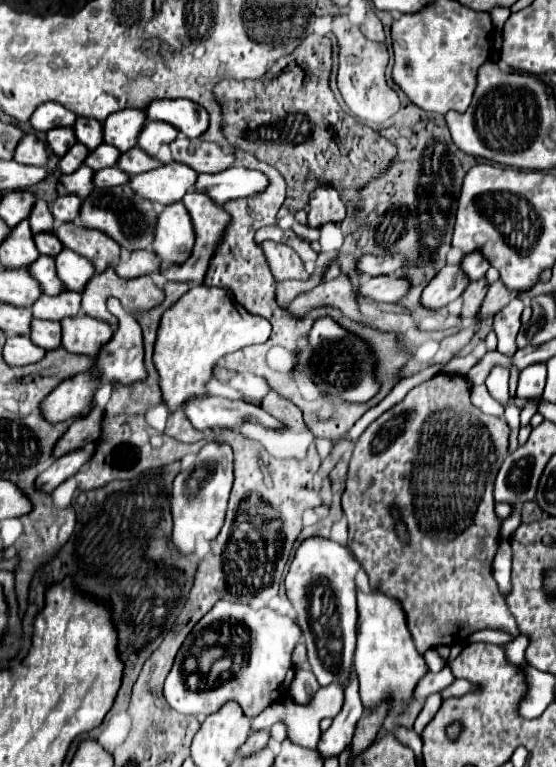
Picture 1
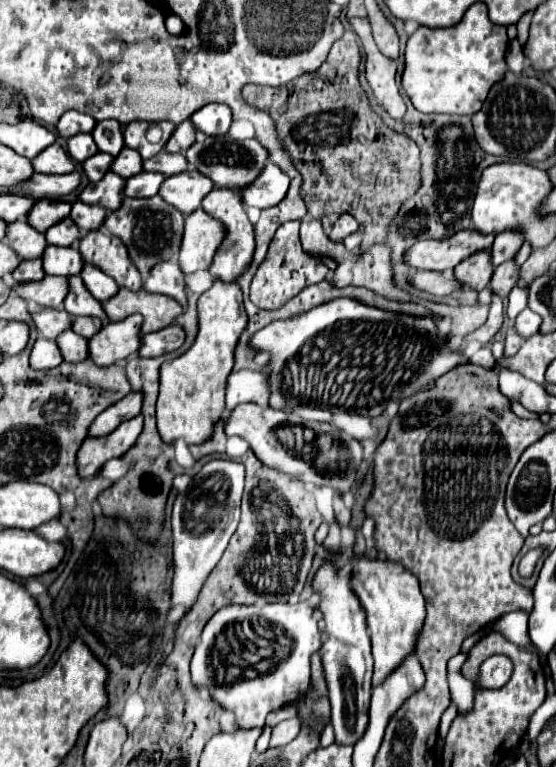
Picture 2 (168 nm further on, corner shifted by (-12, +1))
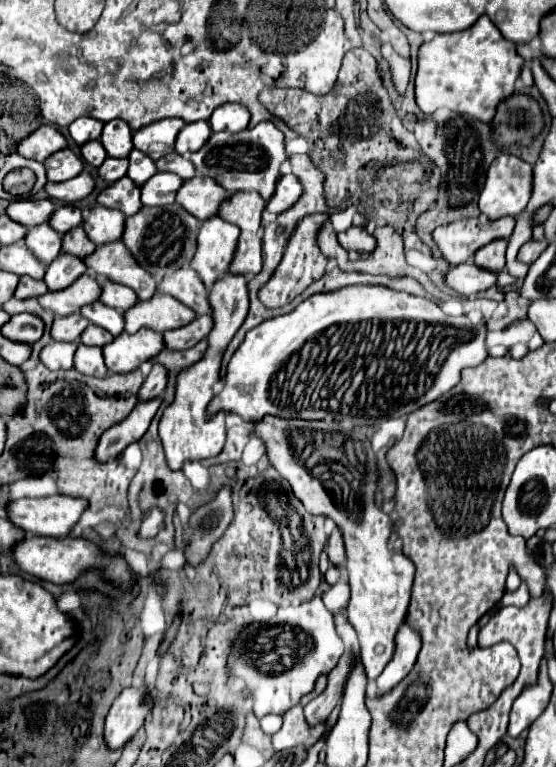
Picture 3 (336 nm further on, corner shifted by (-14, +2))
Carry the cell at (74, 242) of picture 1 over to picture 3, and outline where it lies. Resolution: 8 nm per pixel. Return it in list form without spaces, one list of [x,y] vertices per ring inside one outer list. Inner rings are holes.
[[[123,241],[99,245],[93,253],[85,257],[85,265],[97,271],[97,275],[103,279],[123,283],[135,289],[139,299],[147,299],[157,291],[155,279],[143,267],[139,267],[139,263],[135,261],[135,257],[131,257]]]

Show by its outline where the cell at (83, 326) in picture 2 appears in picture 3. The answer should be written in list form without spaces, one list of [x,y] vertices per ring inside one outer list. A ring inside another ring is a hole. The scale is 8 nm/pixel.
[[[89,325],[85,331],[83,331],[83,337],[81,337],[81,341],[85,343],[85,345],[97,345],[97,347],[101,347],[101,345],[105,345],[107,341],[111,341],[111,333],[109,331],[105,331],[105,329],[101,329],[101,327],[97,327],[97,325]]]

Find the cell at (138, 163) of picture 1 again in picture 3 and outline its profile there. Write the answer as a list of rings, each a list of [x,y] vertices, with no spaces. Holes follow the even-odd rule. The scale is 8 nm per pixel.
[[[169,153],[157,159],[155,165],[157,165],[157,171],[171,171],[171,173],[177,173],[181,179],[191,179],[195,175],[195,167],[191,165],[191,161],[181,157],[179,153]]]

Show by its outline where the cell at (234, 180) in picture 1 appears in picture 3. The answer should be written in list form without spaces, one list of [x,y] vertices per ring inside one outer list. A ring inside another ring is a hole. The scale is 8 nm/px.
[[[289,173],[289,175],[281,175],[279,181],[277,181],[277,187],[275,187],[275,193],[273,193],[273,197],[267,201],[265,209],[267,209],[269,213],[279,215],[279,213],[283,213],[285,209],[289,209],[299,197],[301,197],[301,185],[299,185],[297,177],[291,175],[291,173]]]

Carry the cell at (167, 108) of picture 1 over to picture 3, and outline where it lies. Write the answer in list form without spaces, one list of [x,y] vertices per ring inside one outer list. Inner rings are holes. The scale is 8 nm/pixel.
[[[225,103],[221,107],[217,107],[209,119],[211,129],[217,131],[229,131],[229,133],[237,133],[247,129],[249,123],[249,113],[243,105],[239,103]]]

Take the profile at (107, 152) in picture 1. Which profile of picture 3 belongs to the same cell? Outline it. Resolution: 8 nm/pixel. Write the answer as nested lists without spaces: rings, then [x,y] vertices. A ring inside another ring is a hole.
[[[133,149],[127,159],[129,159],[127,177],[133,179],[137,185],[143,185],[149,177],[153,177],[153,175],[157,173],[153,159],[149,159],[149,157],[147,157],[143,151],[139,151],[139,149]]]

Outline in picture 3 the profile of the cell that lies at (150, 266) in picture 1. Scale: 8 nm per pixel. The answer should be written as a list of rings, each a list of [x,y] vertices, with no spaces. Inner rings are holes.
[[[177,269],[173,275],[163,277],[157,285],[157,291],[179,299],[183,305],[191,307],[195,313],[211,311],[207,301],[207,289],[203,281],[199,281],[199,275],[193,269]]]

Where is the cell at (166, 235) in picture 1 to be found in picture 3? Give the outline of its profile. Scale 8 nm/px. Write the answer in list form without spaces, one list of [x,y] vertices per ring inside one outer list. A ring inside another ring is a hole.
[[[217,215],[201,223],[197,235],[197,251],[191,259],[191,269],[201,277],[207,289],[211,289],[213,281],[223,271],[227,271],[235,253],[237,237],[239,229]]]

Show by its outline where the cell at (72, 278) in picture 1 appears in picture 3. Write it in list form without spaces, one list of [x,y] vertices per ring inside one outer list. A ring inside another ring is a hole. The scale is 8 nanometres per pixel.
[[[101,281],[99,301],[117,309],[119,313],[123,313],[137,301],[137,295],[135,295],[133,289],[125,287],[125,285],[119,285],[119,283],[113,283],[113,281]]]

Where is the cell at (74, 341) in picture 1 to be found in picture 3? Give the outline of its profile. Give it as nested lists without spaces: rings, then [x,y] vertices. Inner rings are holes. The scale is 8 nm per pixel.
[[[143,327],[135,335],[123,331],[111,343],[103,345],[103,357],[111,373],[127,373],[139,367],[143,361],[155,357],[155,353],[159,353],[163,347],[161,333]]]

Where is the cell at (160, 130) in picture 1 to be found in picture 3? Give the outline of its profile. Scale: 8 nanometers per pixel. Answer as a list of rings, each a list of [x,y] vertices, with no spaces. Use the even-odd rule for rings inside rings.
[[[193,121],[193,123],[185,123],[183,129],[177,135],[175,141],[175,151],[183,157],[187,157],[189,153],[193,153],[195,149],[201,149],[207,141],[207,137],[211,135],[211,127],[207,121]]]

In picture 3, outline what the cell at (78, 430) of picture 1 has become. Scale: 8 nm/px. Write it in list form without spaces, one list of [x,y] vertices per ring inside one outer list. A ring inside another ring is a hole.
[[[155,365],[139,389],[139,401],[149,401],[159,397],[165,389],[165,383],[167,383],[167,373],[163,373],[163,367]]]

